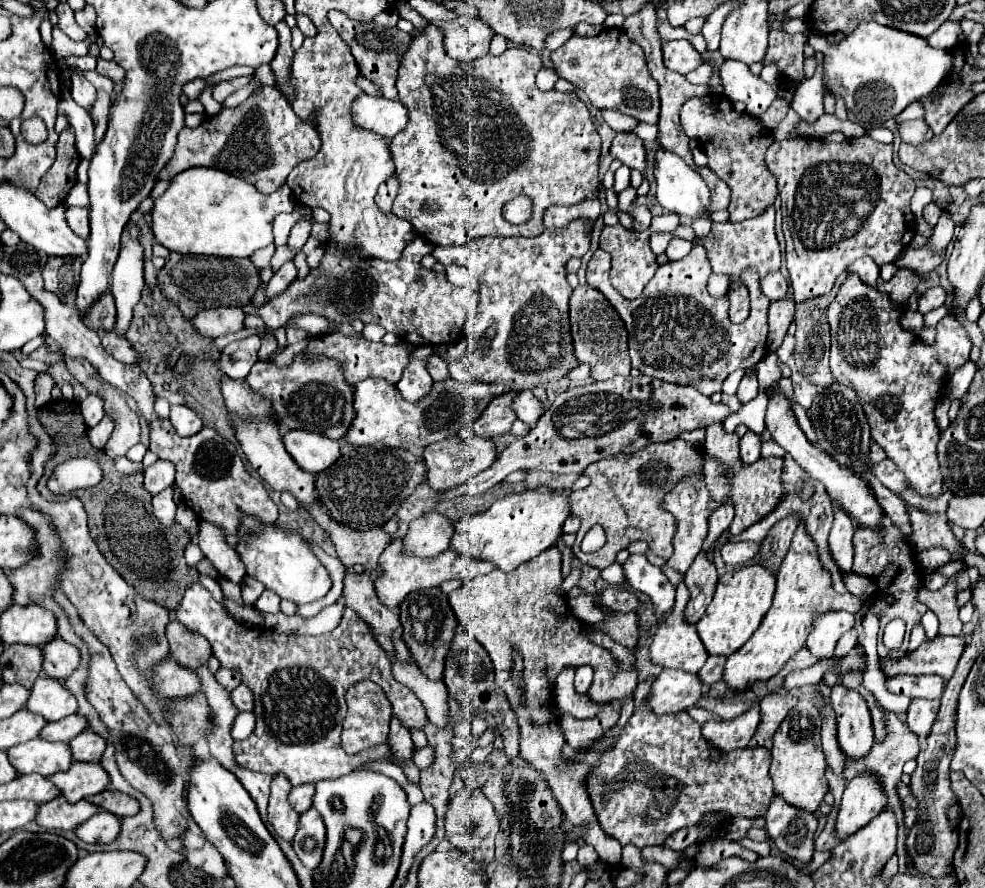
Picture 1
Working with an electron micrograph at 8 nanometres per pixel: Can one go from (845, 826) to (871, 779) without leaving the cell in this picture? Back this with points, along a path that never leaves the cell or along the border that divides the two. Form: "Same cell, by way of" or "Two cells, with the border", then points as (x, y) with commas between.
Same cell, by way of (851, 821), (857, 801)

